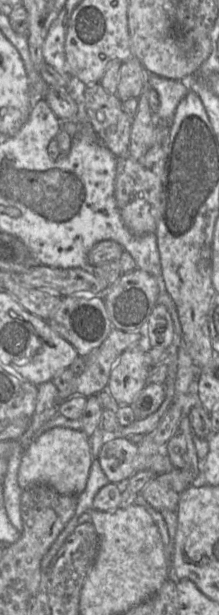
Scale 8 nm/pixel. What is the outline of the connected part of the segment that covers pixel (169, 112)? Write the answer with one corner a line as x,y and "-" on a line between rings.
150,74
149,83
151,88
156,90
159,97
159,109
156,115
156,122
170,123
179,102
189,92
186,82
172,80

